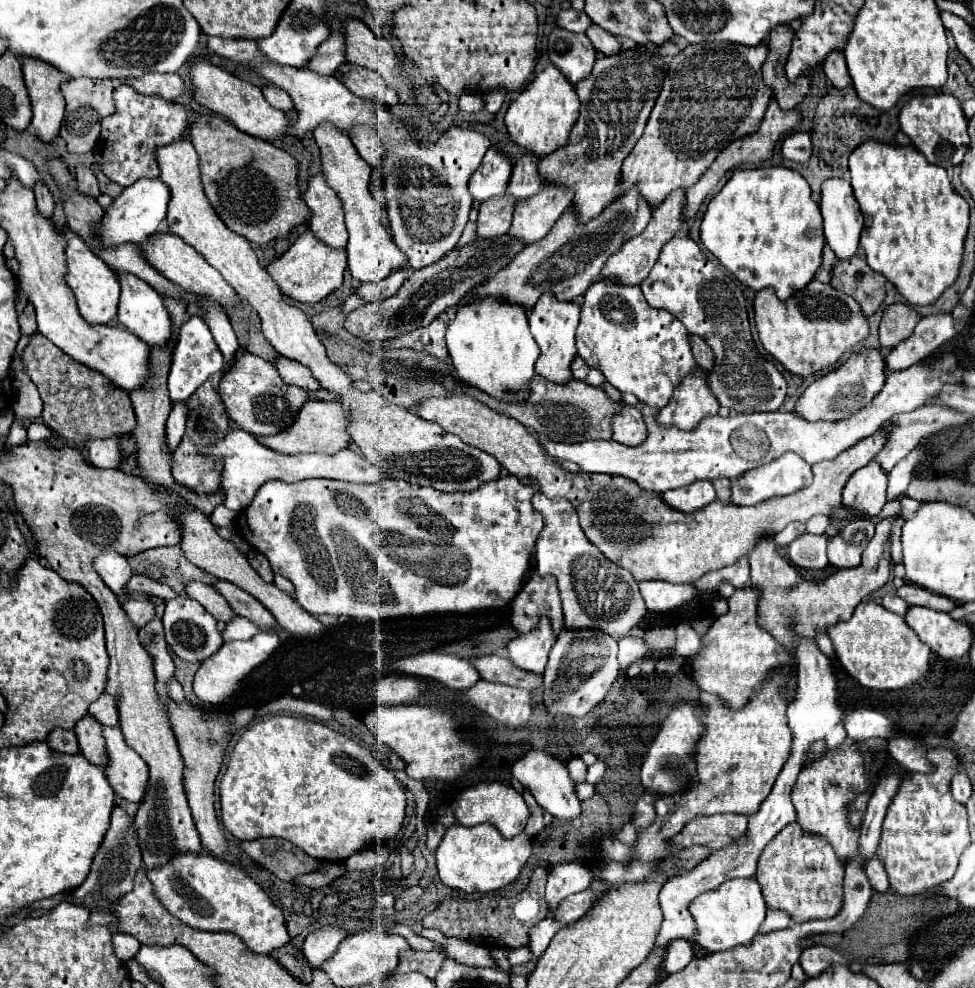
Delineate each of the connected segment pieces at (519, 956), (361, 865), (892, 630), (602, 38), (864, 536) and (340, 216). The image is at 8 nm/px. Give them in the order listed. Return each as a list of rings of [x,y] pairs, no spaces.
[[[523,946],[523,948],[515,948],[515,950],[507,950],[507,960],[511,966],[519,966],[519,964],[525,964],[531,960],[531,954],[529,950]]]
[[[385,846],[383,848],[377,848],[377,850],[367,848],[367,850],[361,850],[361,852],[357,852],[357,854],[353,854],[353,856],[347,858],[345,860],[345,870],[347,872],[369,870],[369,868],[375,868],[379,864],[385,864],[387,858],[389,858],[389,852],[387,852]]]
[[[875,600],[861,602],[847,622],[827,626],[827,634],[841,666],[859,680],[861,686],[873,690],[899,690],[915,684],[929,670],[933,656],[931,648],[915,638],[915,632],[903,622],[903,616],[885,610]]]
[[[591,24],[585,34],[587,34],[589,40],[593,42],[595,50],[599,50],[601,54],[615,54],[615,52],[619,52],[619,48],[621,48],[619,42],[617,42],[617,38],[615,38],[613,34],[605,32],[603,28],[599,28],[599,26],[595,26],[595,24]]]
[[[855,520],[849,522],[837,536],[829,540],[827,556],[835,568],[855,568],[861,564],[861,552],[867,542],[873,538],[875,522],[873,520]]]
[[[323,172],[311,178],[303,198],[313,212],[309,220],[309,228],[315,232],[315,236],[332,248],[345,248],[348,232],[343,206],[339,202],[339,194],[335,194],[335,190],[327,186]]]

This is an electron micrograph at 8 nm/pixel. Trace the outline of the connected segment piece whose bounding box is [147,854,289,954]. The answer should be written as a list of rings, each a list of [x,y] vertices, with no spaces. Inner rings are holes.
[[[179,854],[167,866],[147,872],[147,876],[153,882],[155,894],[161,900],[161,904],[187,926],[207,932],[233,932],[257,954],[269,954],[275,948],[289,942],[283,912],[277,906],[273,906],[265,890],[261,890],[255,880],[251,880],[243,870],[239,870],[229,862],[217,860],[211,854]]]

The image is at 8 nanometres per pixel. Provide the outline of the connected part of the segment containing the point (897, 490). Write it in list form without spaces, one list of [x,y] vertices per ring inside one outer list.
[[[915,448],[909,456],[905,456],[903,460],[899,460],[895,464],[895,468],[889,472],[889,486],[887,486],[887,500],[899,498],[905,494],[911,478],[913,478],[913,470],[915,466],[927,456],[927,448]]]

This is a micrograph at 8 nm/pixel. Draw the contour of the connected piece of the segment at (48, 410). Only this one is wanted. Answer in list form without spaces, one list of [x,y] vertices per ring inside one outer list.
[[[33,334],[23,352],[23,360],[25,370],[35,382],[43,400],[43,422],[69,444],[125,436],[137,426],[127,392],[111,386],[109,380],[105,380],[99,372],[75,362],[43,334]]]

